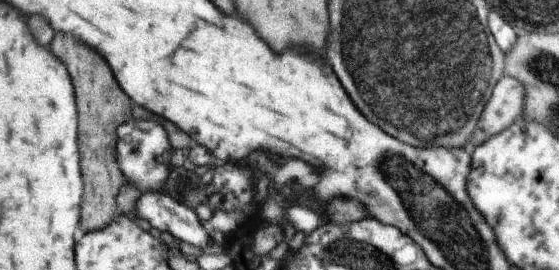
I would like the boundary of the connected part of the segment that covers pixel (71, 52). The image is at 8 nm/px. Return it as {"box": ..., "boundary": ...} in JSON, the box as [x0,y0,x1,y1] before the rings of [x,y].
{"box":[52,32,132,232],"boundary":[[[58,32],[52,42],[54,52],[70,64],[70,74],[74,76],[74,86],[78,88],[78,112],[80,112],[80,170],[84,172],[86,196],[80,202],[82,220],[78,228],[86,228],[84,232],[100,230],[107,227],[116,216],[119,208],[117,196],[121,186],[128,183],[126,175],[120,170],[115,159],[117,130],[123,122],[130,122],[132,116],[132,100],[118,84],[110,64],[102,54],[98,54],[88,44],[80,42],[74,34]]]}

